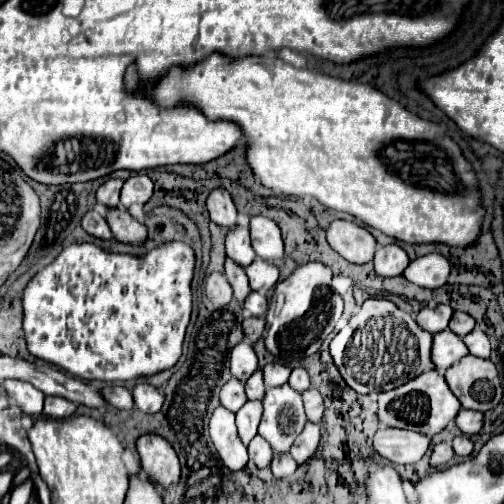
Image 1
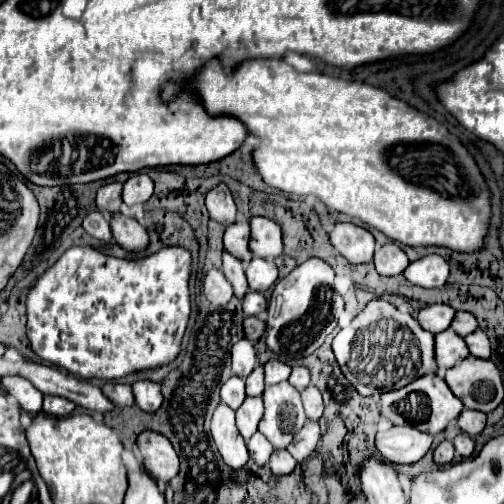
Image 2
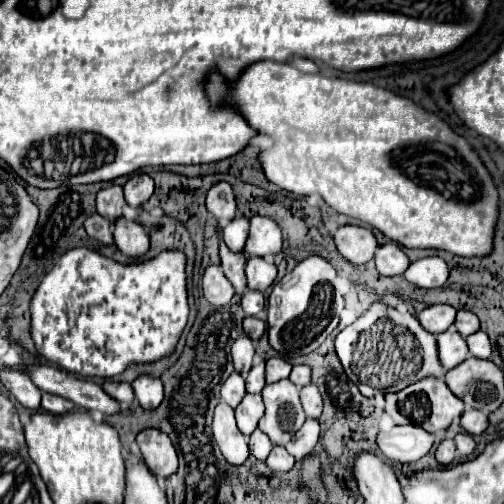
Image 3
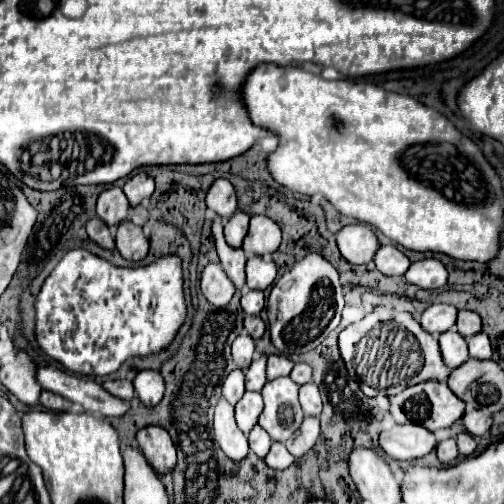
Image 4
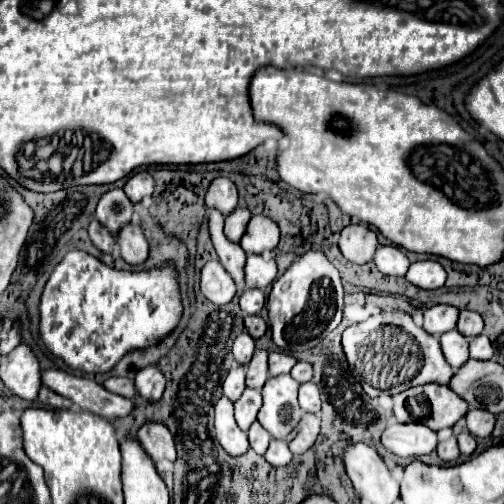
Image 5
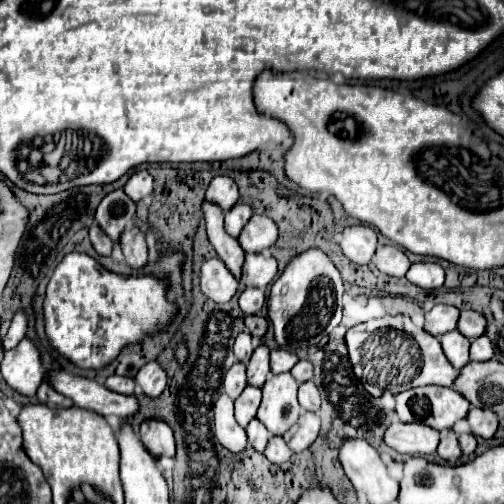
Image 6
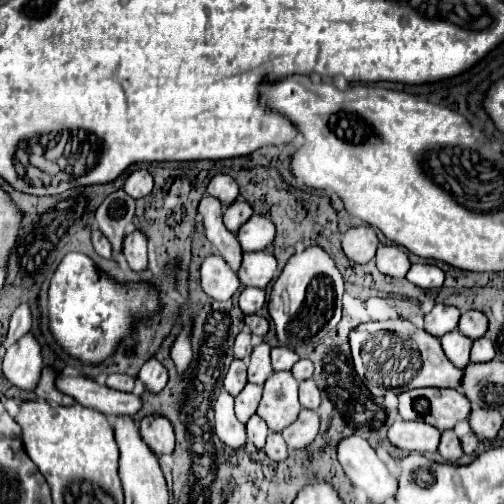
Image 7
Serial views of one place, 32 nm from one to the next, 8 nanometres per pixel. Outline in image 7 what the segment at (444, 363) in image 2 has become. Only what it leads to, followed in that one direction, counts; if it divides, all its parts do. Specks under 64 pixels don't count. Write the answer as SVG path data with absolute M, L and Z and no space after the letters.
M452 330L448 334L444 334L440 338L442 342L442 350L444 354L448 356L448 360L456 366L456 368L464 368L470 360L468 360L468 354L470 354L470 346L472 346L472 340L464 334L460 334L458 330Z

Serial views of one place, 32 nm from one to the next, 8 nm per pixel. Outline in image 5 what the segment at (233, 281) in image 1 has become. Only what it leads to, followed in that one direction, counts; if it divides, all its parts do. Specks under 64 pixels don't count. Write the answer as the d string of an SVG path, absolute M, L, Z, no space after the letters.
M210 210L210 238L212 238L212 244L216 248L216 254L218 254L220 262L224 264L226 272L236 282L236 286L242 288L244 286L246 254L244 254L244 250L240 246L226 240L222 228L224 228L224 216L220 212L216 212L216 210Z

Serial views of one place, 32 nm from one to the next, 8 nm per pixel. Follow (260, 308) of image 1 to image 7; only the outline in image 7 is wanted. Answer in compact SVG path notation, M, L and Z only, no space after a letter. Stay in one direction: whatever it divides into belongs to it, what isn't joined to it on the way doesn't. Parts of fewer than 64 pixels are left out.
M244 288L240 294L240 308L244 314L256 314L266 302L266 292L262 288Z

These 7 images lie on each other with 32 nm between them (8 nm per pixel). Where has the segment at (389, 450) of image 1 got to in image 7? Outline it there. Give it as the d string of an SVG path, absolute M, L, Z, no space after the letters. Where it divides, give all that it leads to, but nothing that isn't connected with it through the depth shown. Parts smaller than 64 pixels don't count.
M398 420L388 430L388 440L392 446L402 452L418 452L418 454L434 454L440 442L440 432L430 424L420 422L404 422Z

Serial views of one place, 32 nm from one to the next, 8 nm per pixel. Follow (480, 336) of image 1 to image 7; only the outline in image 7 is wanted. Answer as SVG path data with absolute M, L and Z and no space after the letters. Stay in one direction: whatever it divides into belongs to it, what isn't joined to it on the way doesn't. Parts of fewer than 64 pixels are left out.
M486 336L474 340L472 352L470 352L470 362L488 362L492 358L494 358L494 346L492 346L492 342Z

